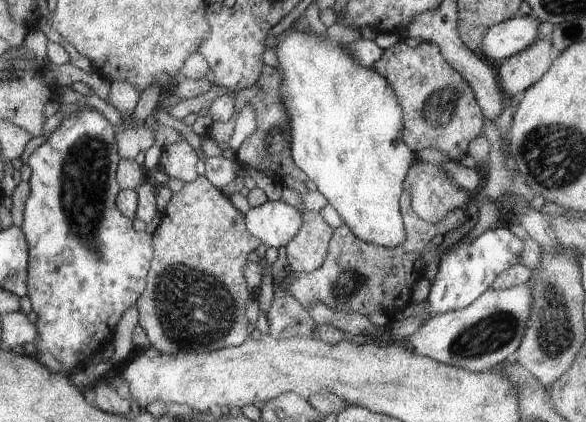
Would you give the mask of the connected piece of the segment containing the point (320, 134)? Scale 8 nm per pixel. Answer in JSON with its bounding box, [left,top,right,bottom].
[276,27,416,249]

